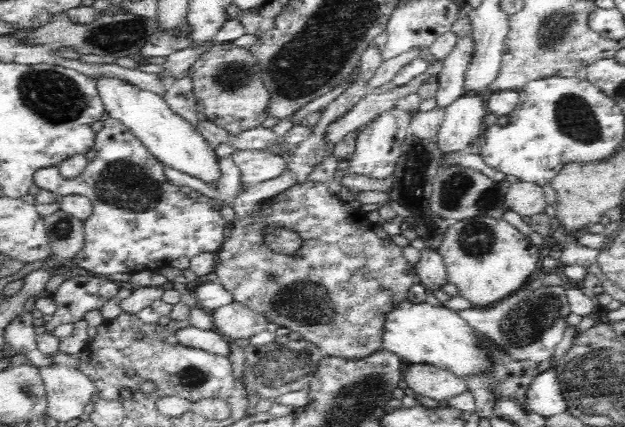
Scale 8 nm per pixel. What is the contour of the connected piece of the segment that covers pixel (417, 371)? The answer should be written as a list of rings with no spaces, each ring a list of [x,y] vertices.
[[[410,364],[403,384],[434,401],[450,401],[468,391],[464,377],[433,365]]]

